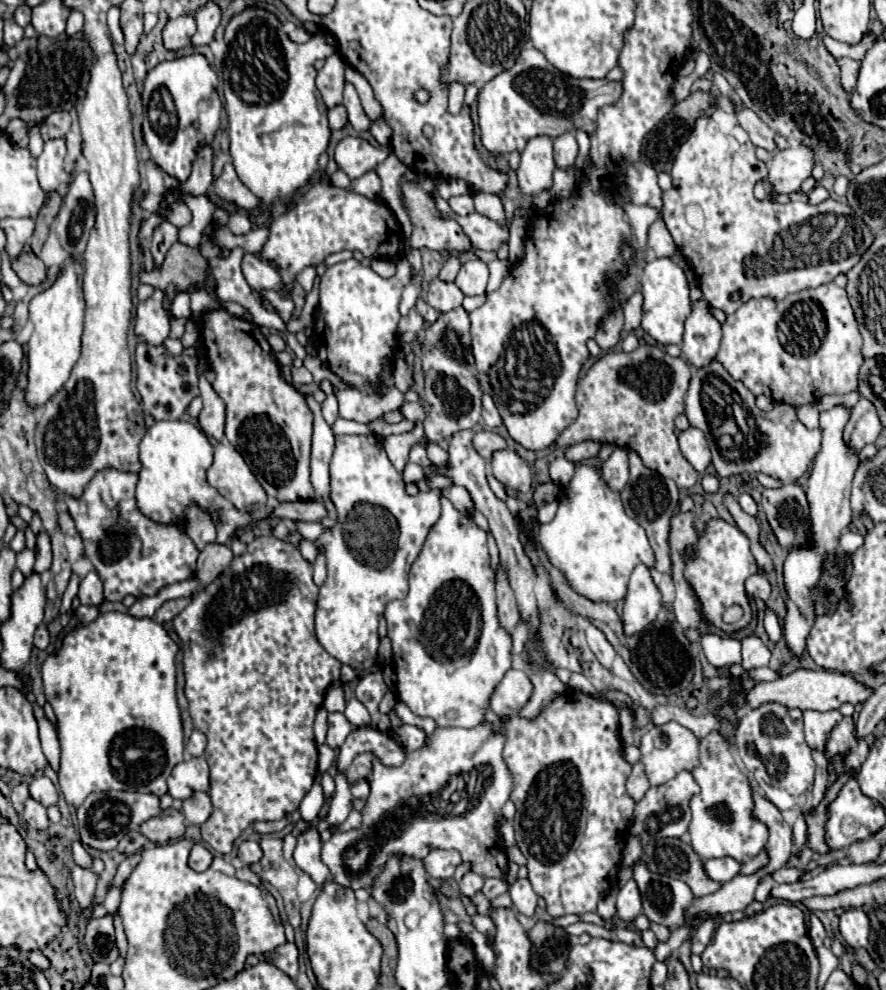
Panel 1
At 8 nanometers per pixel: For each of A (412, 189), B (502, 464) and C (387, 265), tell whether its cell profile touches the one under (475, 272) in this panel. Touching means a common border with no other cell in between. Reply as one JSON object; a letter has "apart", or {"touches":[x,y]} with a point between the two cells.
{"A":{"touches":[482,260]},"B":"apart","C":"apart"}

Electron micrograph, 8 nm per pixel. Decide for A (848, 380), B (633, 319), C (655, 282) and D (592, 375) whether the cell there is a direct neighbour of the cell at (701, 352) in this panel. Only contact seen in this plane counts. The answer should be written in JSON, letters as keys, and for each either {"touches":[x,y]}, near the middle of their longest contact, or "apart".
{"A":{"touches":[720,340]},"B":"apart","C":{"touches":[684,324]},"D":{"touches":[686,362]}}

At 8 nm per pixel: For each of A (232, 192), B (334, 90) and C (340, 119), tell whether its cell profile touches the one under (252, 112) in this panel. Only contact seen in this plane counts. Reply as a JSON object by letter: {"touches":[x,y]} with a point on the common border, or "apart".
{"A":{"touches":[244,184]},"B":{"touches":[315,79]},"C":{"touches":[328,123]}}

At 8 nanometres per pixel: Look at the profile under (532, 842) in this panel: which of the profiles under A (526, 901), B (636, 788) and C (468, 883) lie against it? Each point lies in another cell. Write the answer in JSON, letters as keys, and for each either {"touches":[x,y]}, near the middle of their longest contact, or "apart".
{"A":{"touches":[532,887]},"B":{"touches":[626,788]},"C":"apart"}

